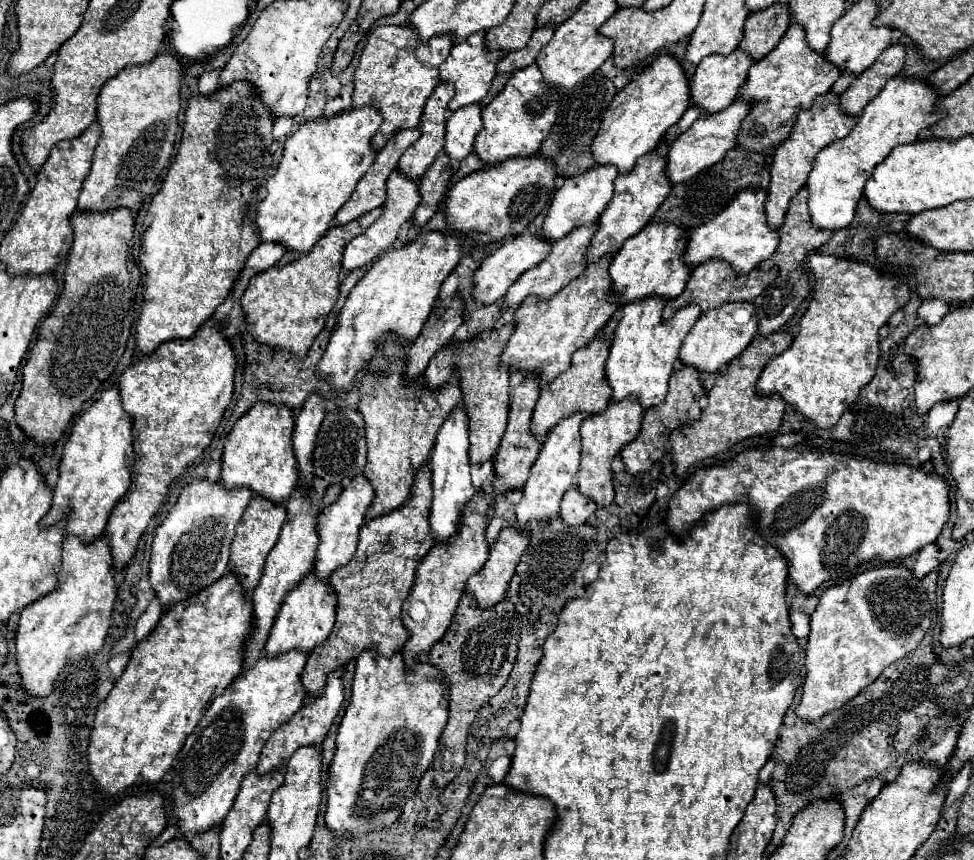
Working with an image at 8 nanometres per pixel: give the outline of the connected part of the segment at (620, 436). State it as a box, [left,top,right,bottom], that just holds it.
[577,401,645,507]

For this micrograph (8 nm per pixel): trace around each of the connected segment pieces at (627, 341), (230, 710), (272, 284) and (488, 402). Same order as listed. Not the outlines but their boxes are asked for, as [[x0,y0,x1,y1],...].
[[605,297,701,409],[167,649,307,837],[243,207,383,357],[425,323,515,463]]

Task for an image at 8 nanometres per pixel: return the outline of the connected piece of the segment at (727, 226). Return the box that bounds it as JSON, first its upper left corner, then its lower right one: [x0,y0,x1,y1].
[685,189,779,273]

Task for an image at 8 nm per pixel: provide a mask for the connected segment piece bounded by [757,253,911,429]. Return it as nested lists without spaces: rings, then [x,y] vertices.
[[[813,253],[809,257],[809,265],[815,275],[815,293],[805,315],[799,321],[801,331],[797,333],[787,351],[773,357],[765,365],[757,381],[757,393],[759,395],[779,393],[791,407],[803,413],[811,423],[815,423],[821,429],[827,429],[835,425],[835,421],[843,415],[843,411],[857,399],[861,387],[873,379],[879,361],[879,329],[889,321],[889,317],[897,309],[901,309],[909,301],[911,289],[905,283],[903,275],[899,277],[885,275],[879,269],[871,267],[869,263],[859,263],[847,257]]]

